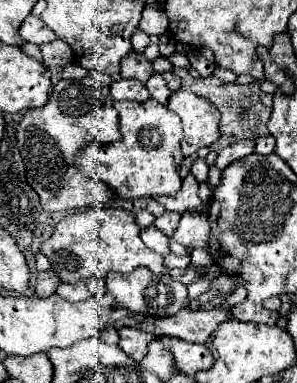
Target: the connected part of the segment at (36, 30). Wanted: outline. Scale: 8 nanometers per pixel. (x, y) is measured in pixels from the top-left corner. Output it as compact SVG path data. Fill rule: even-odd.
M27 16L27 18L25 18L25 22L23 22L21 28L19 28L19 36L23 36L23 40L33 42L33 44L37 44L37 46L55 40L53 30L47 28L45 22L43 22L41 18L37 18L37 16Z

